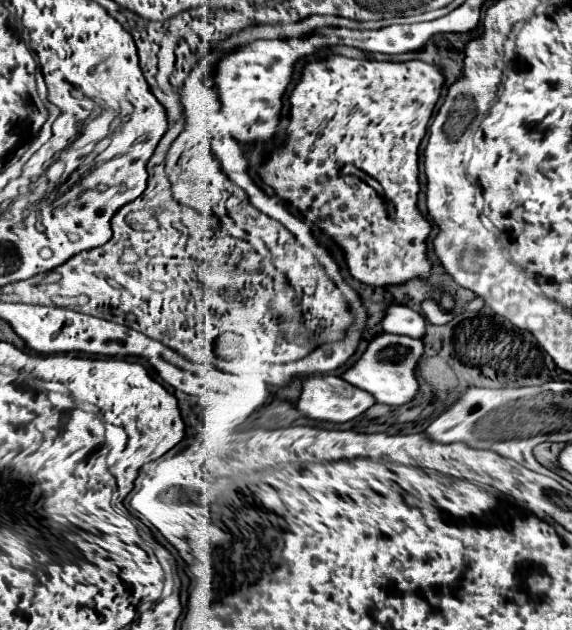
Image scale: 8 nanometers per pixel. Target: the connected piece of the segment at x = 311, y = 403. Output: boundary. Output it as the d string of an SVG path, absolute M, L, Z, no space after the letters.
M309 375L301 379L301 397L297 401L297 409L307 417L315 421L331 421L331 423L345 423L361 415L373 405L373 395L367 391L357 389L355 385L349 385L341 377L335 375Z

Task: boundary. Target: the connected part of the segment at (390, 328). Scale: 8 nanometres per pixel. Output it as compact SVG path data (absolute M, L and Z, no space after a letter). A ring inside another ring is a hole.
M389 305L385 309L381 329L385 333L397 333L421 339L421 333L425 333L425 319L405 305Z

